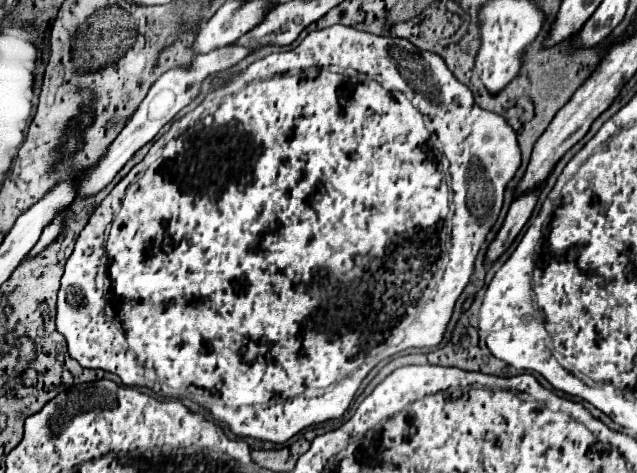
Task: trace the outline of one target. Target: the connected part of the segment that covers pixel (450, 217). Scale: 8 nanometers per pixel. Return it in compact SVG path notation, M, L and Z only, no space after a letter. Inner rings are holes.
M348 26L312 30L296 48L256 60L252 66L226 82L222 82L222 78L214 78L212 84L214 90L206 94L202 104L184 118L176 120L172 128L154 142L145 158L122 178L122 182L114 186L114 190L90 216L90 224L82 230L76 248L66 262L66 272L58 290L56 328L68 342L68 354L80 366L102 368L120 376L126 386L144 386L160 396L172 396L178 400L190 398L192 402L208 408L210 414L224 422L234 434L280 444L310 424L340 418L348 410L362 380L380 360L412 346L430 348L442 342L454 312L454 304L474 274L478 250L498 220L506 186L520 168L520 148L516 142L516 132L506 124L506 120L500 114L476 106L472 92L460 80L456 80L456 76L436 52L420 50L404 38L376 36ZM361 74L362 80L350 80ZM443 157L450 160L450 164L448 161L447 165L441 165ZM424 174L430 174L430 178L424 180Z

